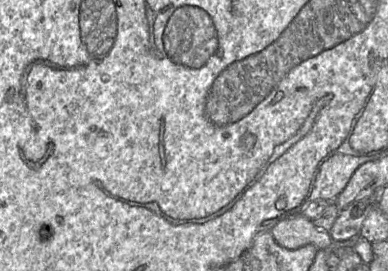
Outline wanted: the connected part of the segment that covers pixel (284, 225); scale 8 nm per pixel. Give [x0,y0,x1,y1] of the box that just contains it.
[270,214,337,250]

